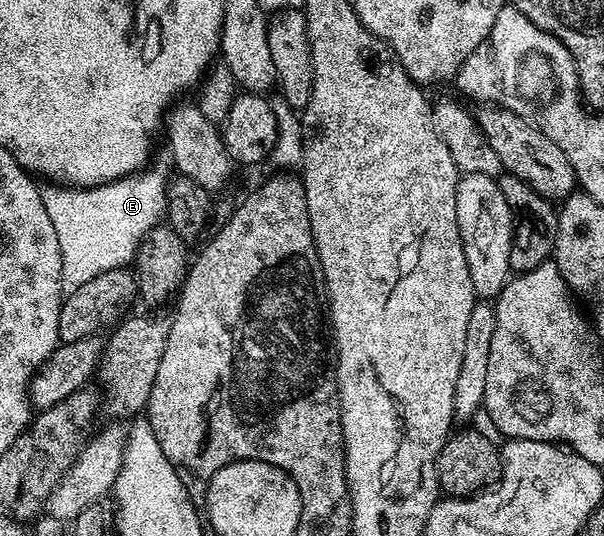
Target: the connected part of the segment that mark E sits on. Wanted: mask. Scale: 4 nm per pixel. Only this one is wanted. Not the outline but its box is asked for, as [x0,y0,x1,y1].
[42,161,169,288]

